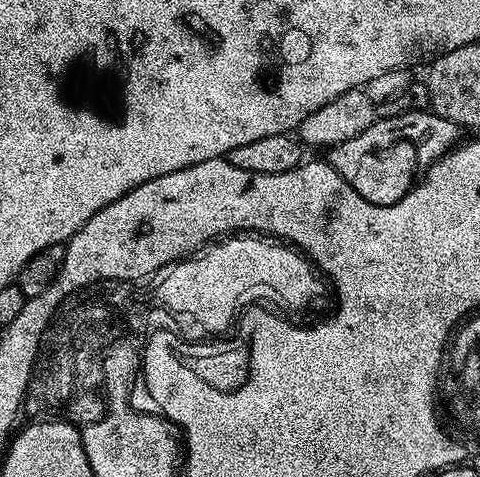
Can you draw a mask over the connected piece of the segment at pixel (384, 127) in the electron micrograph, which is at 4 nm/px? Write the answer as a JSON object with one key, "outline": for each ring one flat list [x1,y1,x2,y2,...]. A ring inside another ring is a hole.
{"outline":[[429,110,409,112,399,116,388,116,375,119,368,130,356,134,356,138,348,138,348,142,340,142,328,150,328,163,348,182,348,186,358,184,358,192,364,199,374,196,374,148,382,148,382,144,390,144,390,140,398,140,398,136,410,136,410,140,418,140,418,156,426,160,426,156,434,156,438,148,447,153,459,143,460,129,457,124,437,116]]}

